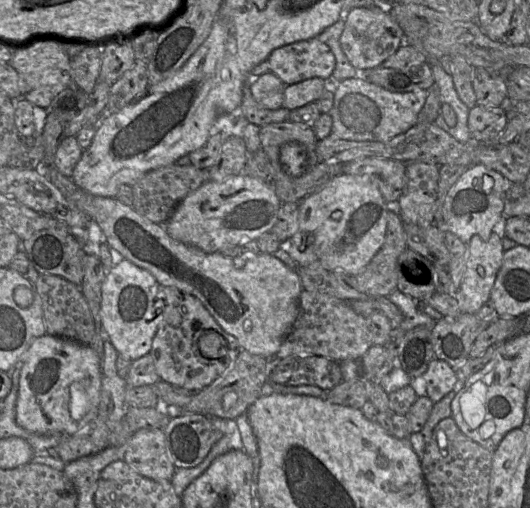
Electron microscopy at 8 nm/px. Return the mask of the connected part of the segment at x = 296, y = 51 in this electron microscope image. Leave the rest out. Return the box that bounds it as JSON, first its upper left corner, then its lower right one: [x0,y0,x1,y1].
[267,37,336,86]

